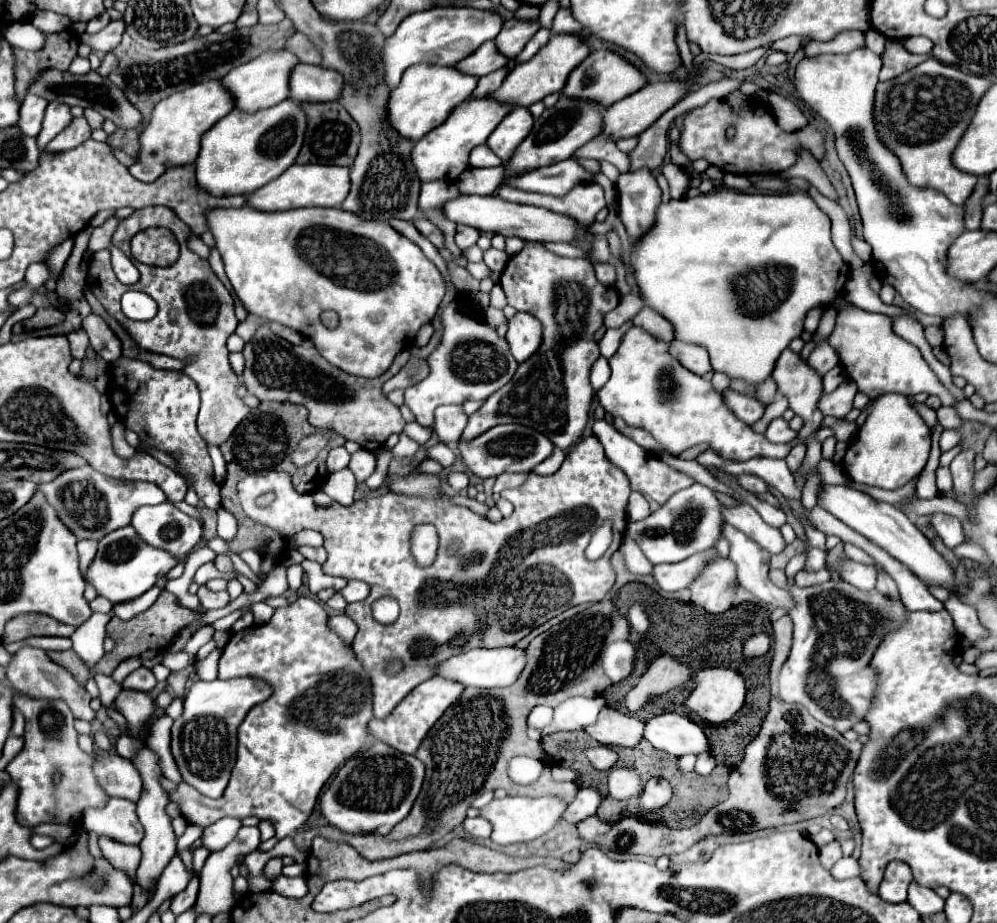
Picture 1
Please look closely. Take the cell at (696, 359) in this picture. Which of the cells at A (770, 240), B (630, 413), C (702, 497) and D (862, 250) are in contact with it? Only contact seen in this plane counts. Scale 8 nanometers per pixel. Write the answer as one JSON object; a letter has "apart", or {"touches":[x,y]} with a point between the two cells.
{"A":{"touches":[700,346]},"B":{"touches":[681,364]},"C":"apart","D":"apart"}

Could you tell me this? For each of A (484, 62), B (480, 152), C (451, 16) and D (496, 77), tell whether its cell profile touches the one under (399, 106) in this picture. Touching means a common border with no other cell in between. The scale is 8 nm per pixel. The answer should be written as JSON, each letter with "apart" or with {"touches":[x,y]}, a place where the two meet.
{"A":{"touches":[464,73]},"B":"apart","C":{"touches":[421,63]},"D":{"touches":[475,88]}}

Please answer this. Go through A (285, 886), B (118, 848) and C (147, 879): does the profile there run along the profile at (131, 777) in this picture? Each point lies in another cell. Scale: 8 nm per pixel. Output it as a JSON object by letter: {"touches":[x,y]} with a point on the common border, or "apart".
{"A":"apart","B":"apart","C":{"touches":[141,777]}}

